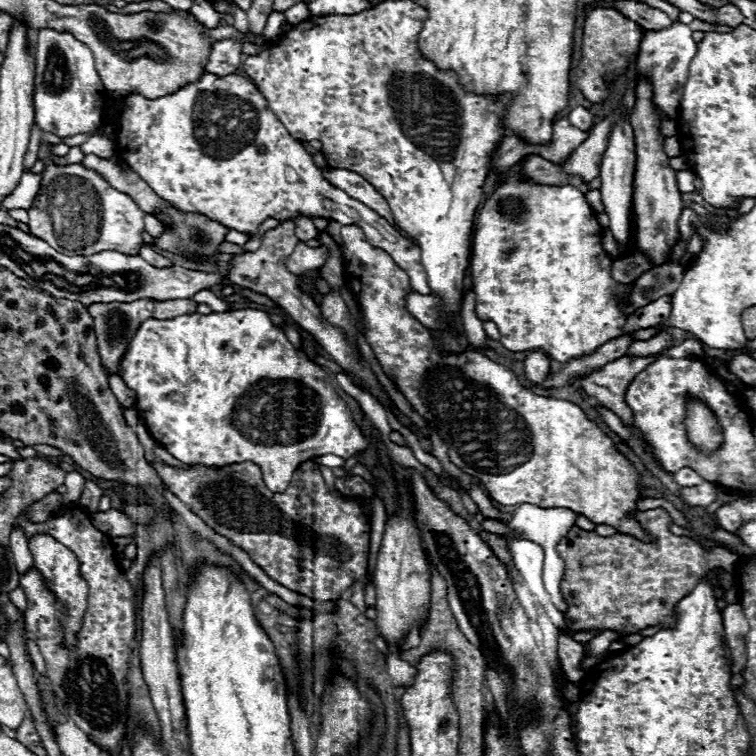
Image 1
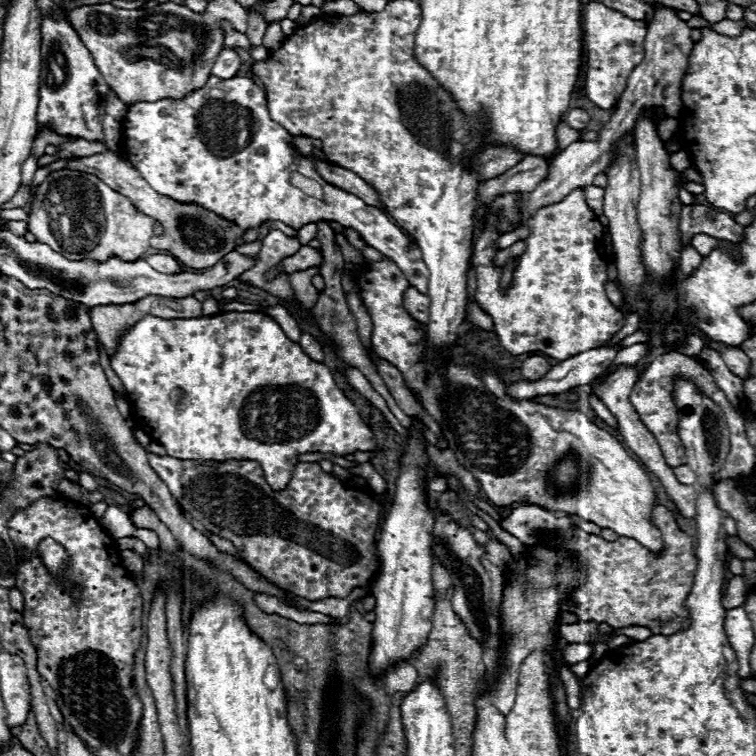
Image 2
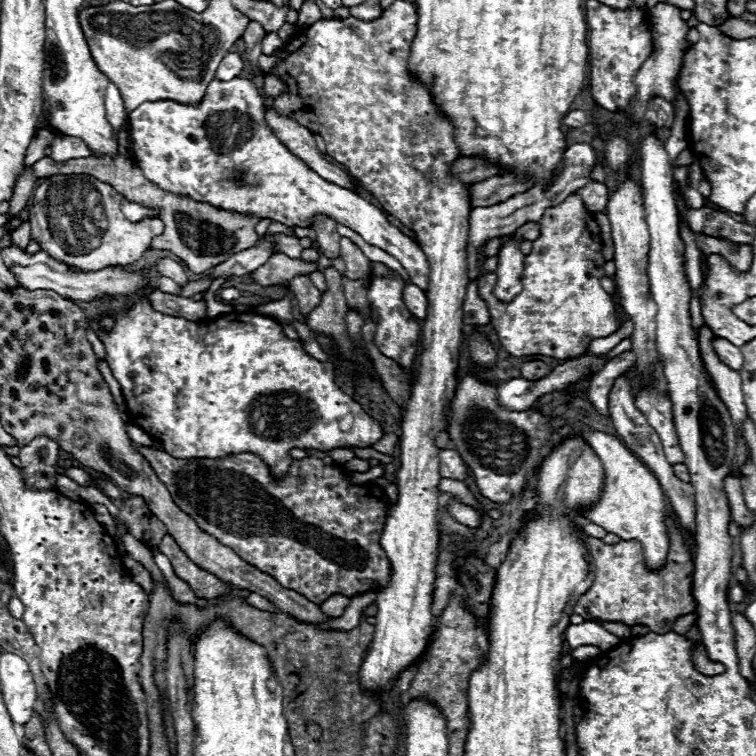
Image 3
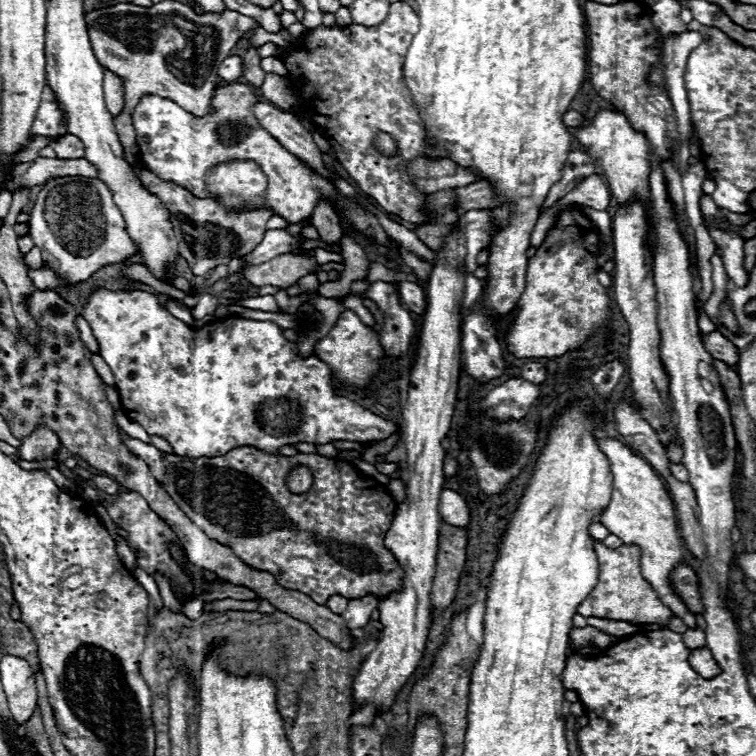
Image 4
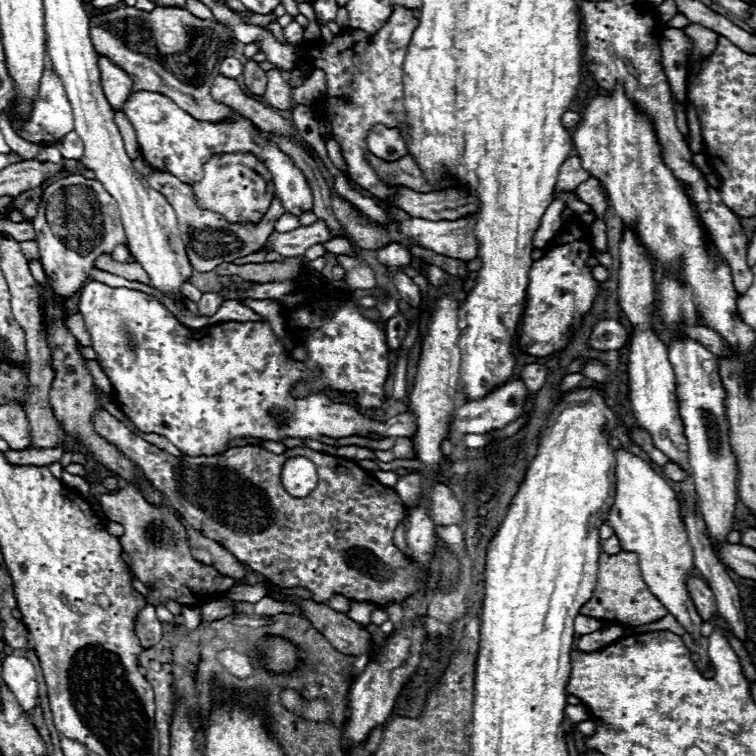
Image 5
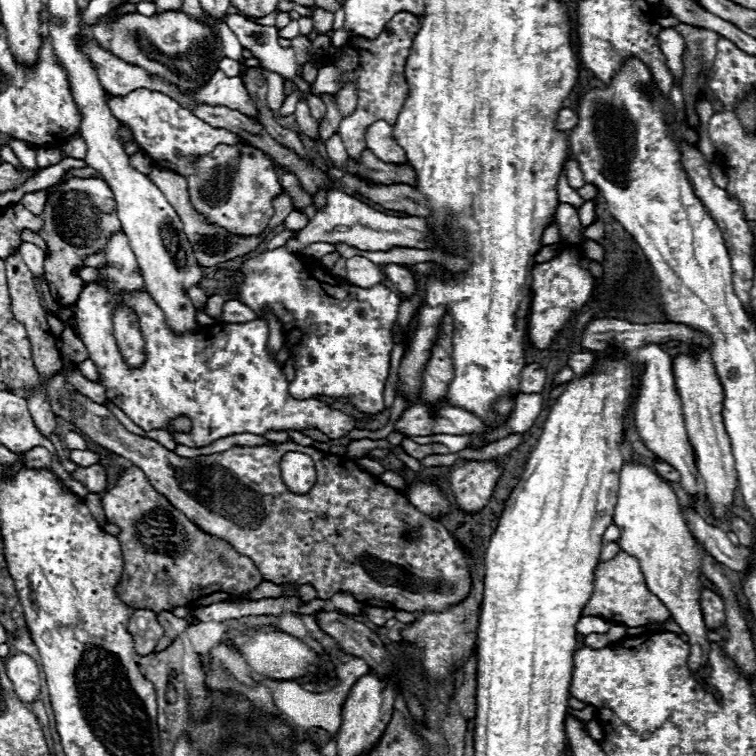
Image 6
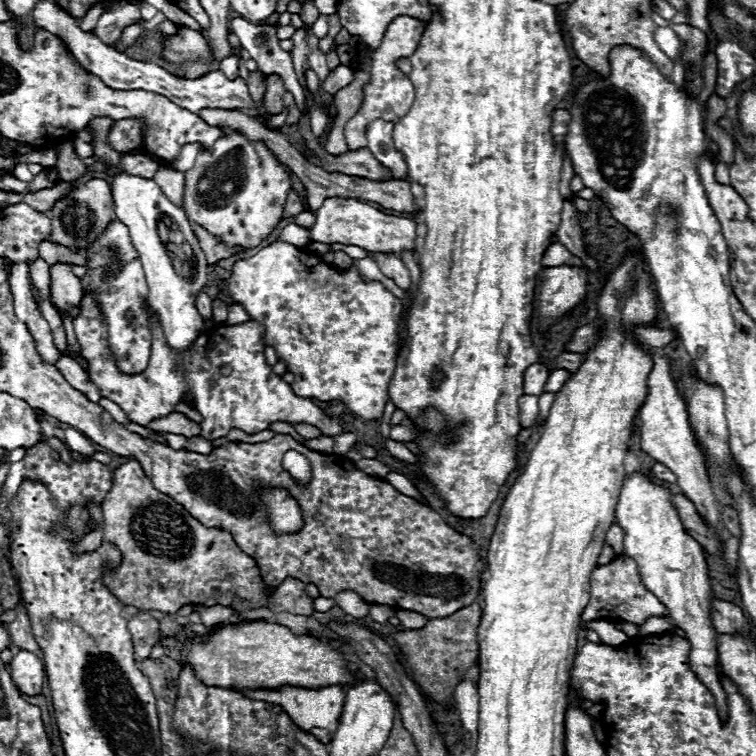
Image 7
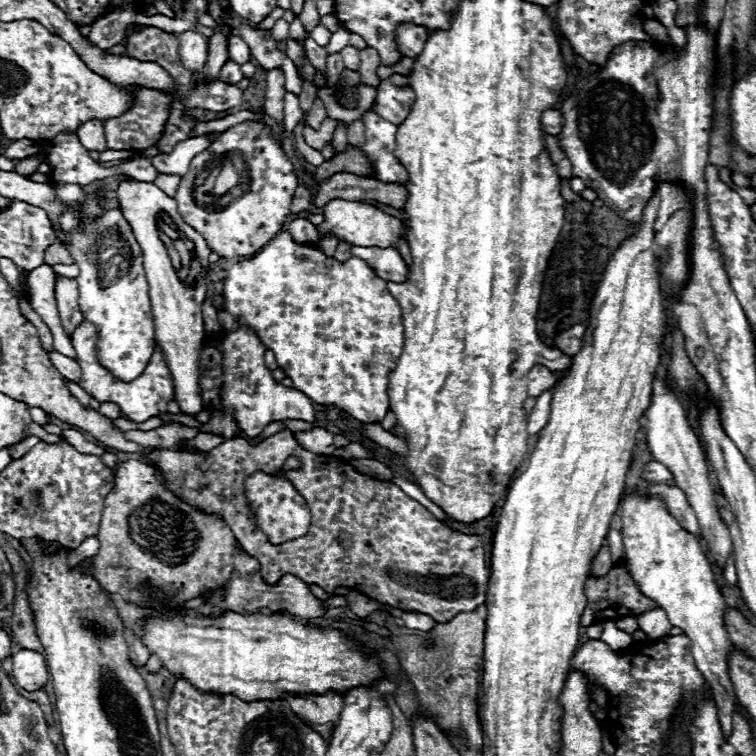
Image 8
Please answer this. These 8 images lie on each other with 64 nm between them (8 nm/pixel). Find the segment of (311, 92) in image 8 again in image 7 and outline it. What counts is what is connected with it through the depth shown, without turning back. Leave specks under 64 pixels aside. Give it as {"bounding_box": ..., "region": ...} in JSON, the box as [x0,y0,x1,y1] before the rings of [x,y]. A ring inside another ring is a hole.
{"bounding_box":[300,116,392,182],"region":[[[308,116],[300,120],[300,132],[302,132],[302,138],[306,140],[306,144],[310,144],[310,148],[314,148],[316,156],[324,162],[320,168],[328,170],[328,172],[340,172],[340,174],[348,174],[348,176],[360,176],[360,178],[368,178],[368,180],[376,180],[376,182],[386,182],[392,178],[392,174],[388,172],[388,168],[384,168],[370,152],[368,148],[362,148],[356,152],[348,151],[340,158],[334,158],[330,156],[326,150],[324,150],[324,142],[328,138],[329,133],[333,127],[333,123],[328,122],[327,128],[320,138],[320,144],[318,140],[312,136],[310,132],[310,120]]]}

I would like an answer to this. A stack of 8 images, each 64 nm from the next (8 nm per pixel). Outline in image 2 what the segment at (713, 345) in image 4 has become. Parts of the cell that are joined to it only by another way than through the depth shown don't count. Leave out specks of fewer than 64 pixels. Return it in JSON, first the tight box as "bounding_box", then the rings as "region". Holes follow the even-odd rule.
{"bounding_box":[722,346,750,380],"region":[[[726,346],[726,350],[722,352],[722,358],[724,358],[726,366],[728,366],[736,376],[740,376],[742,380],[746,380],[746,378],[750,376],[750,360],[748,360],[748,356],[746,356],[740,348]]]}

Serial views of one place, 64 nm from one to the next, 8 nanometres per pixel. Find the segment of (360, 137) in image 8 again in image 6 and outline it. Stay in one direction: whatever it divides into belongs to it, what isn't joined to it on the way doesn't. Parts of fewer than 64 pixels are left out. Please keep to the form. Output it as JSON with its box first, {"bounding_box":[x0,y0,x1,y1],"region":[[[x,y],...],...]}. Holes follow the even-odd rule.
{"bounding_box":[324,12,420,160],"region":[[[398,12],[392,16],[392,20],[384,26],[380,36],[376,40],[368,40],[362,36],[350,36],[348,44],[340,46],[332,56],[324,60],[324,64],[330,64],[334,68],[342,70],[340,88],[346,88],[356,80],[356,92],[358,92],[358,106],[356,110],[340,120],[338,134],[344,142],[344,148],[352,160],[360,160],[360,154],[366,150],[364,134],[370,124],[376,120],[384,120],[388,124],[396,124],[396,118],[402,110],[402,102],[406,98],[406,80],[404,80],[404,62],[408,58],[412,40],[416,32],[420,30],[420,20],[410,12]]]}

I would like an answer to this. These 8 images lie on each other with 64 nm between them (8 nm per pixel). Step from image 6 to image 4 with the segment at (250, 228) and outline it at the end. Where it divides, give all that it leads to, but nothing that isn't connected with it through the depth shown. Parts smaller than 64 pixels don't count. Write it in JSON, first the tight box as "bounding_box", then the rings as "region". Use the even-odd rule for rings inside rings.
{"bounding_box":[206,160,266,210],"region":[[[252,160],[228,162],[218,166],[214,172],[206,176],[208,190],[222,196],[222,206],[226,210],[250,210],[244,208],[246,202],[256,206],[262,204],[266,192],[266,176]]]}

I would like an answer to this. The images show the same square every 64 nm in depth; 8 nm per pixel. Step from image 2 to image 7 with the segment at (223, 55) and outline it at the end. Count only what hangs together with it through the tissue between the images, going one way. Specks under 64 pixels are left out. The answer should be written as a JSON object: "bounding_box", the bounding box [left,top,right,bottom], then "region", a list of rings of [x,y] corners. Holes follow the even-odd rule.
{"bounding_box":[220,56,238,80],"region":[[[234,56],[224,58],[224,60],[220,62],[220,70],[222,70],[222,72],[224,72],[224,76],[226,76],[226,78],[230,78],[230,80],[238,78],[238,60],[236,60]]]}

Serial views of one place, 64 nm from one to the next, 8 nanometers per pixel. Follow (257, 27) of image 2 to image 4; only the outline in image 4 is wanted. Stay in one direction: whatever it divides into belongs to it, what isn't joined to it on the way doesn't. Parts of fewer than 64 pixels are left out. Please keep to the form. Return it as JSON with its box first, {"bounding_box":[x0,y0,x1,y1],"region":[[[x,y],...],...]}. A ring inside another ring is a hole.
{"bounding_box":[242,48,266,86],"region":[[[248,48],[242,60],[244,60],[244,74],[242,74],[242,80],[244,80],[246,84],[250,84],[250,86],[262,86],[266,72],[260,68],[258,50],[256,50],[256,48]]]}

